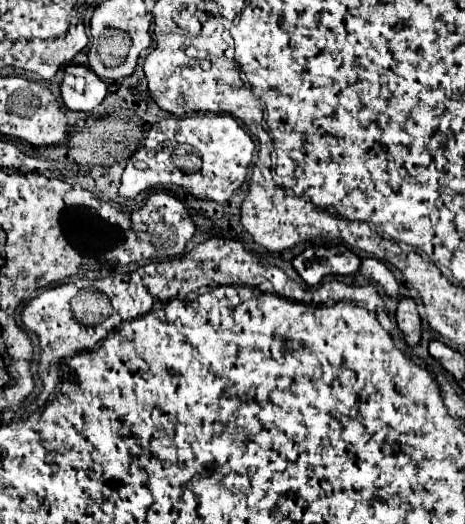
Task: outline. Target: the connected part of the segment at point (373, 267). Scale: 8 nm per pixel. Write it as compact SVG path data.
M365 257L365 259L361 261L359 273L369 273L369 277L371 277L373 281L377 281L377 283L383 285L385 293L387 293L391 299L399 299L399 283L397 283L395 275L389 271L389 267L387 267L383 261L379 261L379 259L375 259L375 257Z

